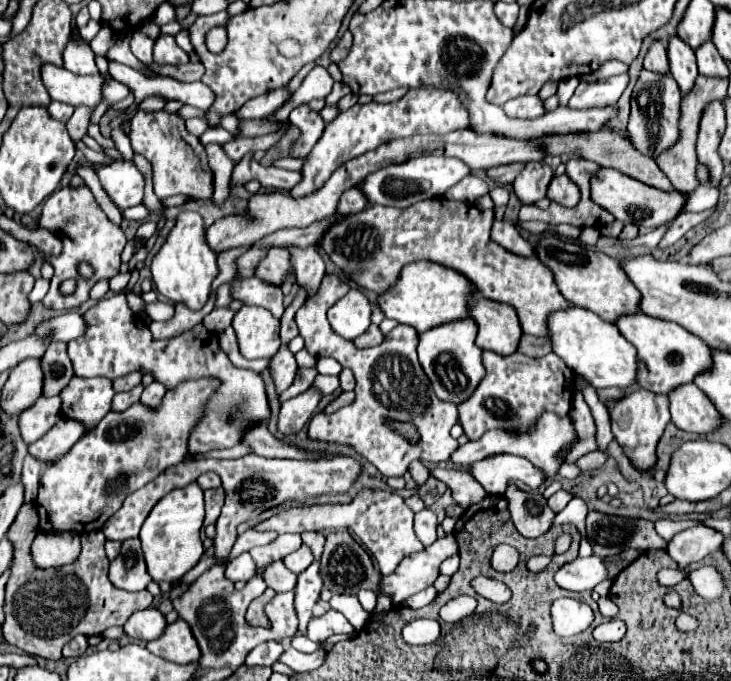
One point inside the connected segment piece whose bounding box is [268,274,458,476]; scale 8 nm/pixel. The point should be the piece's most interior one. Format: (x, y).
(390, 382)

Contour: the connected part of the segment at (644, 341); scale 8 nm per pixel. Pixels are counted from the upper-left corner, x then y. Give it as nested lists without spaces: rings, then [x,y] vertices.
[[[640,312],[632,316],[622,316],[616,326],[624,334],[624,338],[632,342],[638,350],[636,382],[640,384],[640,388],[646,388],[654,394],[666,394],[682,384],[694,382],[694,376],[710,372],[712,368],[712,348],[708,348],[708,344],[704,344],[698,336],[692,336],[688,330],[680,328],[674,322],[656,320]]]

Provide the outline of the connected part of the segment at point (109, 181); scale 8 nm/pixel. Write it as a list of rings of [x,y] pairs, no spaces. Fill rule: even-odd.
[[[110,162],[94,170],[104,192],[118,208],[130,208],[142,204],[144,178],[134,162]]]

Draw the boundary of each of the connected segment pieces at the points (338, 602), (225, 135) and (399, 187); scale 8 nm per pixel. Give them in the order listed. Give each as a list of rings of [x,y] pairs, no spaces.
[[[334,594],[332,598],[330,598],[330,606],[334,608],[334,610],[338,610],[338,612],[342,612],[346,618],[348,618],[348,622],[354,626],[354,630],[362,630],[364,628],[364,624],[368,622],[368,612],[362,608],[362,604],[358,602],[358,598],[356,596],[350,596],[350,594]]]
[[[208,128],[208,134],[202,136],[202,142],[208,142],[208,140],[218,140],[218,142],[230,142],[234,140],[232,134],[224,128]]]
[[[420,156],[420,158],[410,158],[404,164],[392,164],[392,168],[380,168],[364,180],[364,184],[358,184],[356,188],[364,192],[368,204],[382,204],[382,206],[410,206],[420,200],[436,198],[442,196],[450,186],[460,182],[470,168],[460,162],[458,158],[444,158],[444,156]]]

